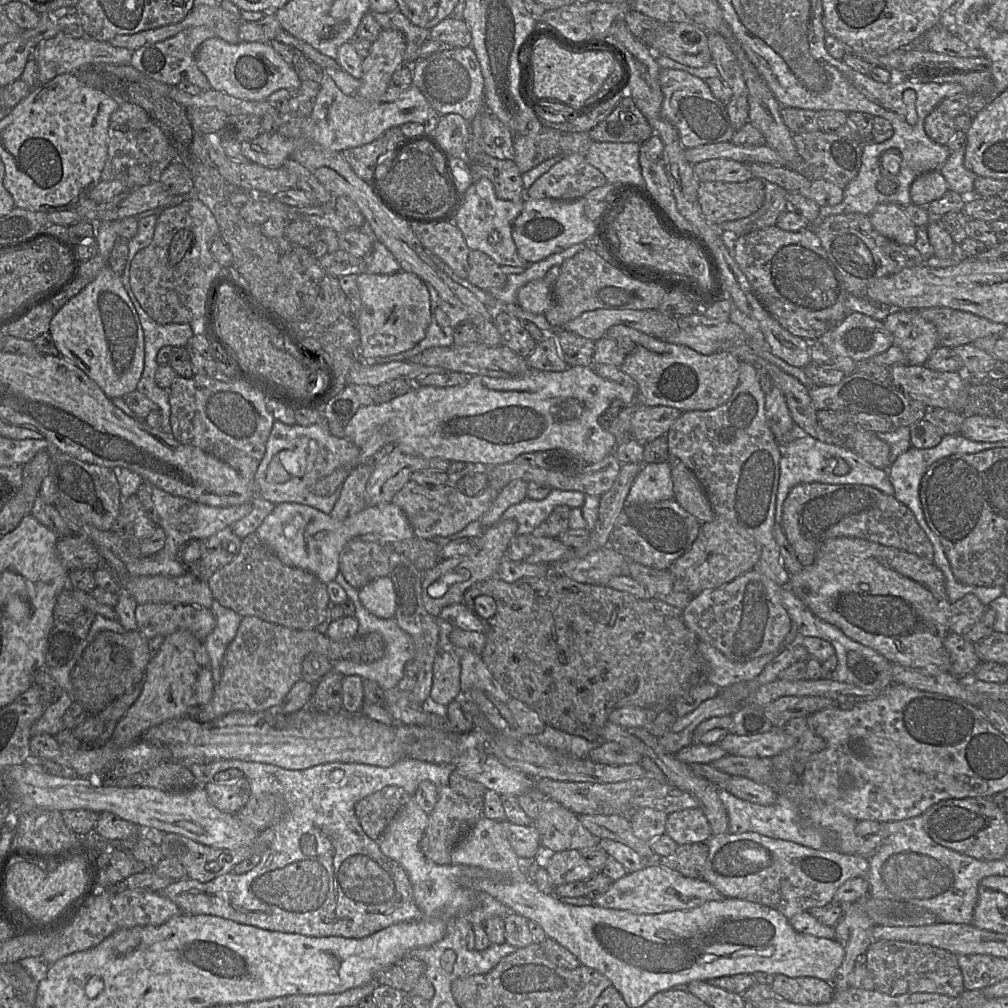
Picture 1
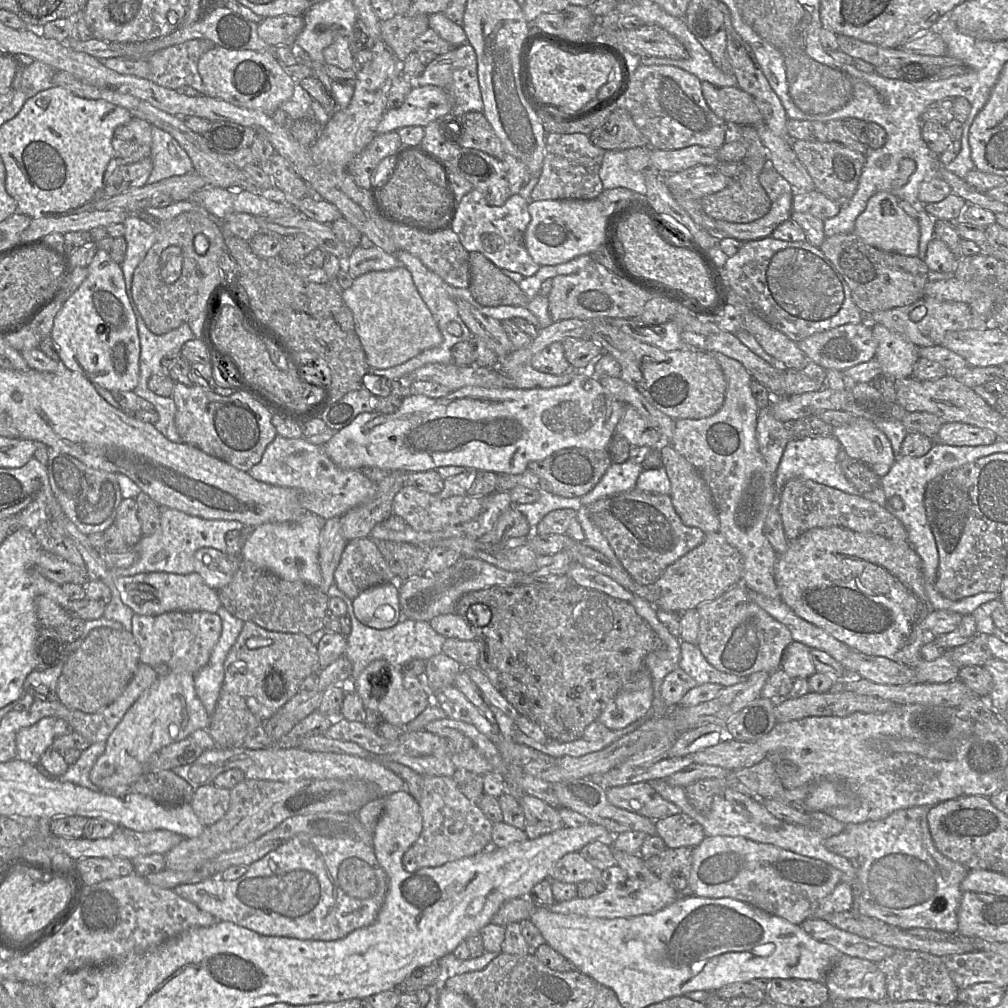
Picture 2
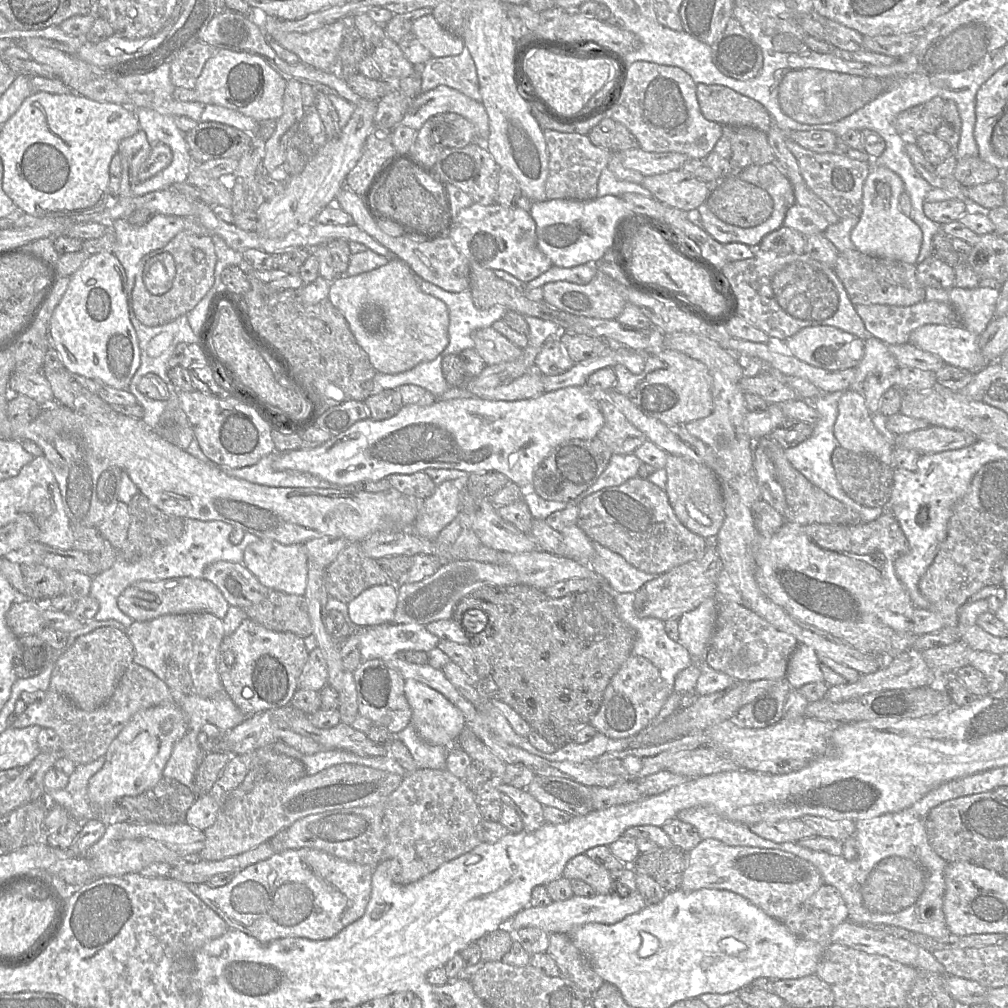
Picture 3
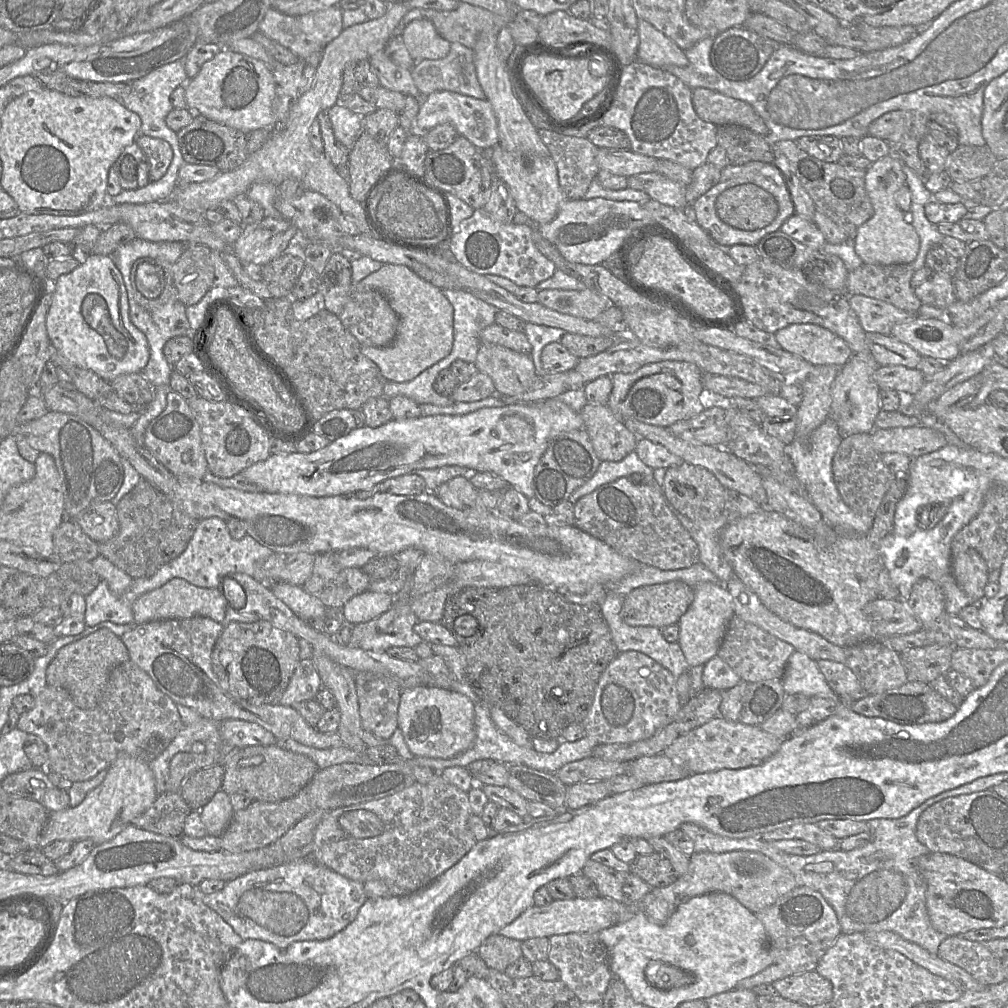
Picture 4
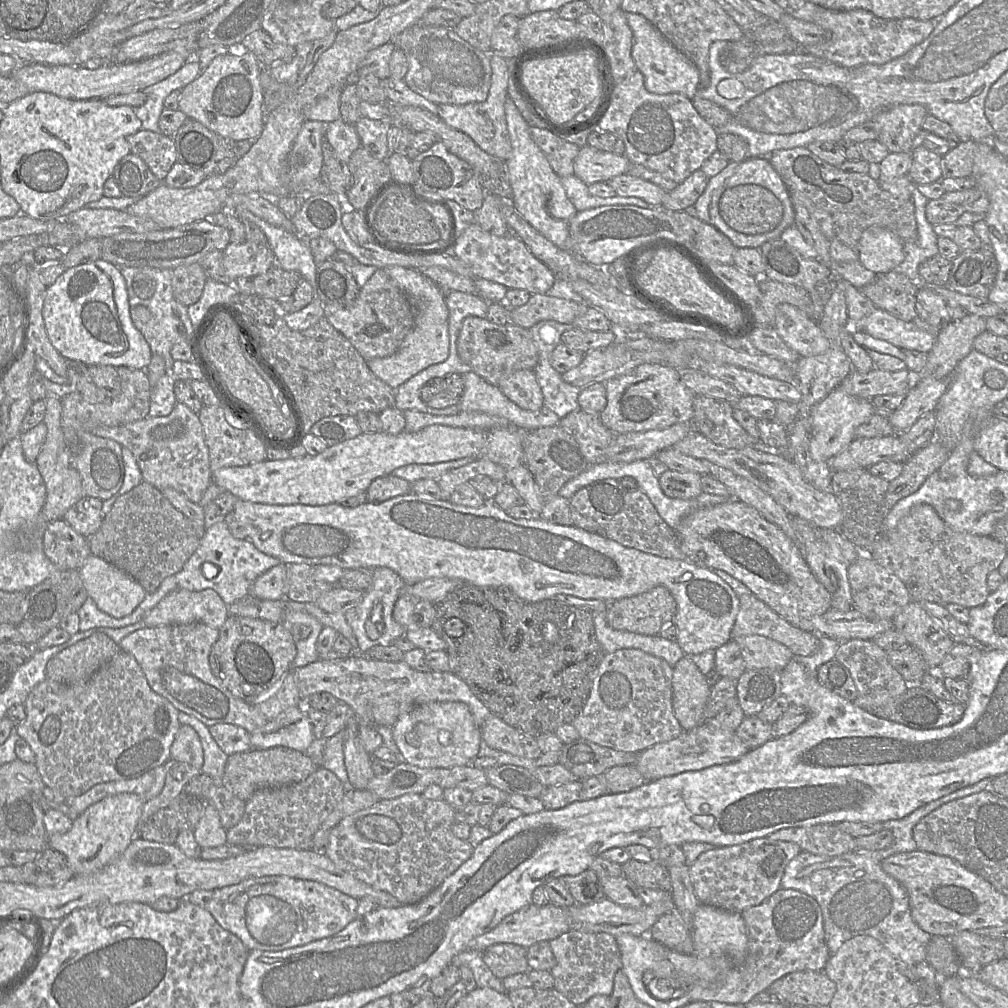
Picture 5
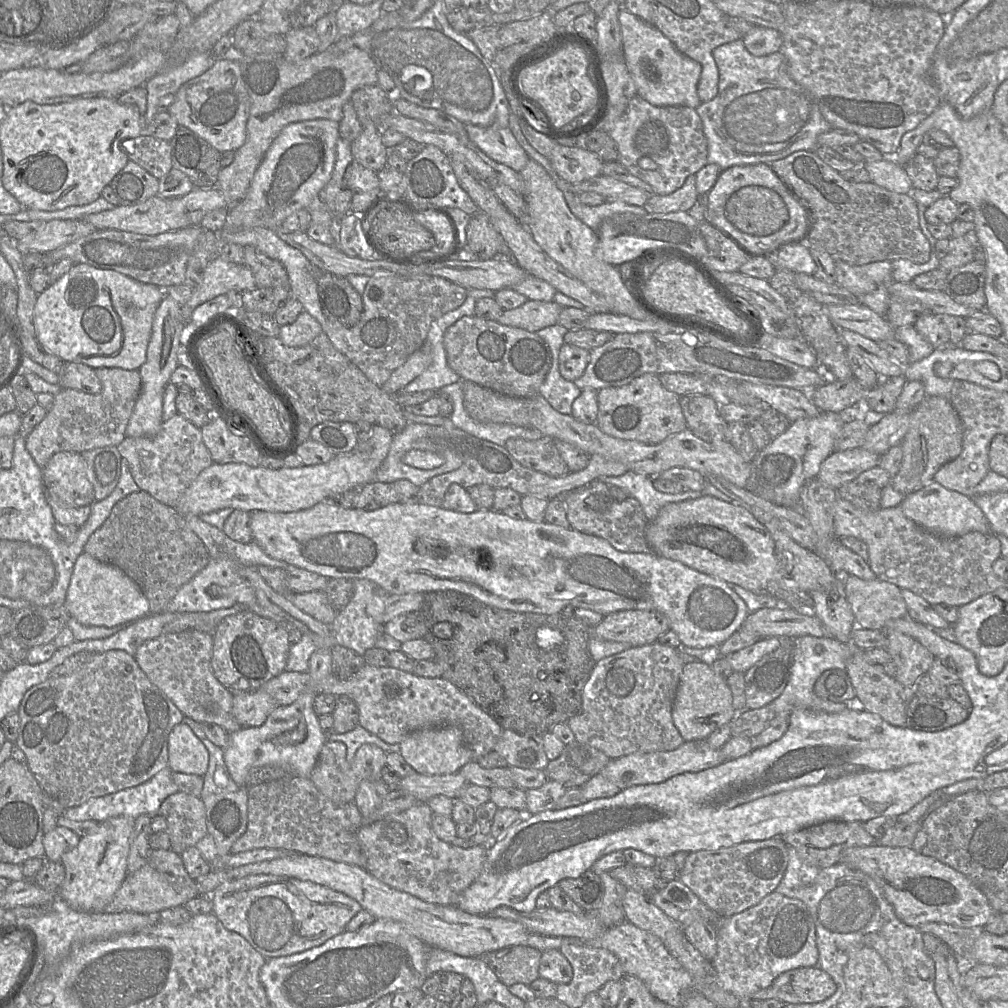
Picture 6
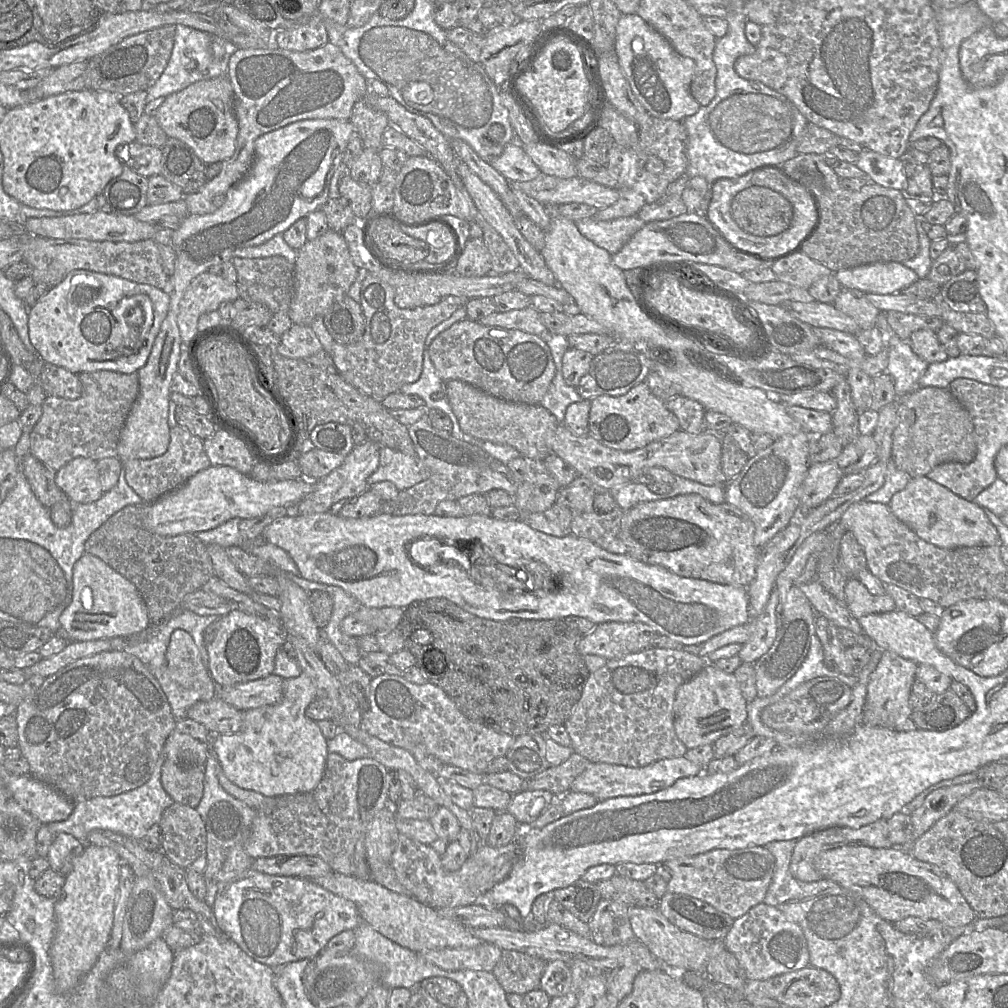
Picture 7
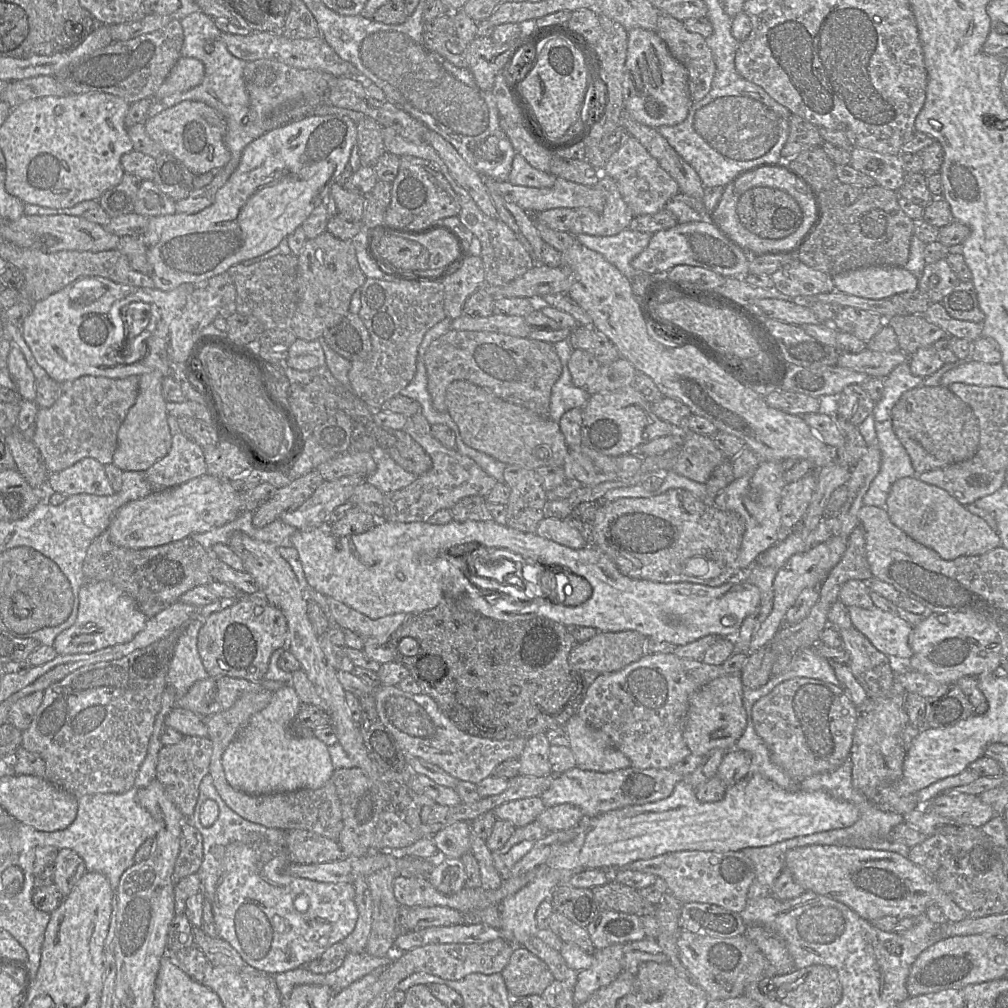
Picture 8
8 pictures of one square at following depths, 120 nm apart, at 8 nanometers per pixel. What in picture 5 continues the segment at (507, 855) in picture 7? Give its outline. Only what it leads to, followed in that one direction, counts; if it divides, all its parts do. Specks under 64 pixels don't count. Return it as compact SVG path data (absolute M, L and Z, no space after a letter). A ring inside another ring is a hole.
M406 794L395 799L380 800L369 808L344 817L331 830L329 843L323 853L337 867L372 888L391 894L402 904L415 904L437 888L473 854L475 847L452 832L457 813L444 799L431 800L422 794Z

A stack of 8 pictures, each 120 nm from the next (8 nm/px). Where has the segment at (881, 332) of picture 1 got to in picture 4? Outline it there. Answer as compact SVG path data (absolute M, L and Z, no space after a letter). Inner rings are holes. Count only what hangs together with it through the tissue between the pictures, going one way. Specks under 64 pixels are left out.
M811 323L788 325L775 333L780 347L811 365L835 365L842 367L853 352L839 336Z

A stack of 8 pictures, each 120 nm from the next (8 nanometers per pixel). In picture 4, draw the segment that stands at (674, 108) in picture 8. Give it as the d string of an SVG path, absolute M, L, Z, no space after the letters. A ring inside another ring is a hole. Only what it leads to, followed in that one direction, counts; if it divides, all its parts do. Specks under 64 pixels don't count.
M641 18L638 19L638 34L637 61L661 69L670 65L679 67L688 65L689 61L684 50Z

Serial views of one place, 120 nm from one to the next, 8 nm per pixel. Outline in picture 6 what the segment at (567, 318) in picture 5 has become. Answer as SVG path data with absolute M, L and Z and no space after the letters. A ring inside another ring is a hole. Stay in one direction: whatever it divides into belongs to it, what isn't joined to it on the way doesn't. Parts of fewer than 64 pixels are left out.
M527 300L523 305L504 310L497 322L502 325L518 327L529 332L539 330L558 323L563 307L555 301Z

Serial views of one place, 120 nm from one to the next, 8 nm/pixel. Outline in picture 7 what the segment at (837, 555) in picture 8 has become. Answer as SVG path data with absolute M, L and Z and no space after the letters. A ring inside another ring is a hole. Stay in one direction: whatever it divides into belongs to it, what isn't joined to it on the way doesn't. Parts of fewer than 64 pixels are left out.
M773 589L764 611L750 619L751 636L737 654L742 663L755 663L772 646L776 638L776 607L779 603L778 591Z

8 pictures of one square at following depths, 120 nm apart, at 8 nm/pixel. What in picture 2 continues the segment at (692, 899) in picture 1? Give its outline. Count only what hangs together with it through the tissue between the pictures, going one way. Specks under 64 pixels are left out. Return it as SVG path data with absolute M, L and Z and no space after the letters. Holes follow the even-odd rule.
M652 873L647 879L634 879L628 878L624 883L605 885L605 887L596 895L581 898L576 896L573 899L565 901L555 901L548 908L556 913L561 914L578 914L581 916L592 917L592 918L618 918L618 917L631 917L642 914L655 913L669 904L677 900L682 894L676 889L671 887L668 883L660 879L656 874Z

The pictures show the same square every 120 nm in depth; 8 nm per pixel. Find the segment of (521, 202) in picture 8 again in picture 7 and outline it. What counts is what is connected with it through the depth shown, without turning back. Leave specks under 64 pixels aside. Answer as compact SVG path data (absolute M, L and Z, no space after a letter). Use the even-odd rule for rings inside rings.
M540 173L535 179L511 182L512 189L519 189L543 205L584 203L603 209L616 203L619 192L580 176L560 178Z

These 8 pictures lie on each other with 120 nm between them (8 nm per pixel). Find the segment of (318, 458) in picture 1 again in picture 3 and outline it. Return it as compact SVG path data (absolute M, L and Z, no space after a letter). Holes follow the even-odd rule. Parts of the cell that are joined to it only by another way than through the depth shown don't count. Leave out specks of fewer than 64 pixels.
M276 450L271 452L270 454L261 458L256 464L252 466L246 466L243 468L230 468L228 466L219 466L219 468L229 476L244 479L251 483L270 486L270 487L293 487L293 488L302 488L302 487L314 487L314 488L331 488L335 487L329 482L314 476L309 473L285 470L285 471L276 471L272 468L272 463L274 459L277 457L278 453Z

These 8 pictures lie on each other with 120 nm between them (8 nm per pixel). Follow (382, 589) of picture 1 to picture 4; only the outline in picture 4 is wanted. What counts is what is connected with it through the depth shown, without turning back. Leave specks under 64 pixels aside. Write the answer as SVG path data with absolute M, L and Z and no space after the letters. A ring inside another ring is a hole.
M365 591L351 598L341 609L341 619L350 626L367 623L387 612L395 596L387 593Z

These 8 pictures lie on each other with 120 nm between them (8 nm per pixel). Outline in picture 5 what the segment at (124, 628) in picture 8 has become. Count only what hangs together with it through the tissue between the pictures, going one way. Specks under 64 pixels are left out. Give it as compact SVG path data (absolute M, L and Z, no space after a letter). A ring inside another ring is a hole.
M93 554L79 572L88 596L101 611L115 618L132 613L147 594L143 586L125 571Z

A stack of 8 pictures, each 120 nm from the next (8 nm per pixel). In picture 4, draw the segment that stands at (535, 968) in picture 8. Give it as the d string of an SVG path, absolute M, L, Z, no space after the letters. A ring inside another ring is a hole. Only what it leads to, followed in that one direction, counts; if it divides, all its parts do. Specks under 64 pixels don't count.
M497 933L486 938L476 953L489 968L504 972L509 965L523 956L521 943L520 940Z

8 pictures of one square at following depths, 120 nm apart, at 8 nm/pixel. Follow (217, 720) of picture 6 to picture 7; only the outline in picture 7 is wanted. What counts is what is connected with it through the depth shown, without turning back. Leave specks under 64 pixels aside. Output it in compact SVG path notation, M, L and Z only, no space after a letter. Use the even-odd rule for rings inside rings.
M176 630L166 652L167 667L173 681L198 693L199 701L216 698L219 687L213 681L192 636Z

